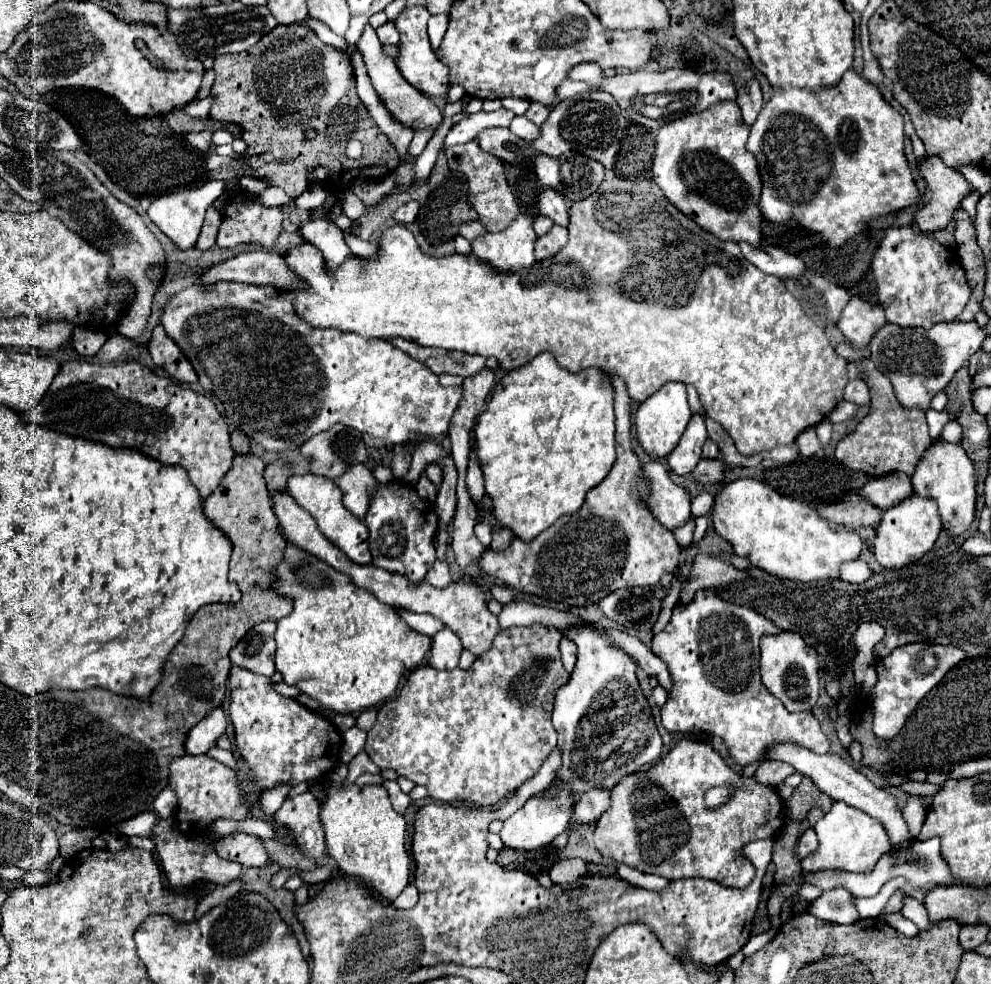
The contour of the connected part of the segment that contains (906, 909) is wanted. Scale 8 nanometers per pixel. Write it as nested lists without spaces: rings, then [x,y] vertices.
[[[911,896],[905,898],[905,906],[901,908],[901,914],[907,920],[911,920],[913,924],[917,924],[921,930],[929,930],[933,926],[933,922],[929,920],[929,914],[927,914],[925,906],[921,902],[917,902],[915,898],[911,898]]]

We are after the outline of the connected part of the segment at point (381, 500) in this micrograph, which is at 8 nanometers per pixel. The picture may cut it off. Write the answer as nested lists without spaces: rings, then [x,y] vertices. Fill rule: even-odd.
[[[393,480],[379,486],[365,514],[365,524],[369,528],[373,566],[393,574],[403,574],[409,584],[419,586],[425,580],[429,566],[435,562],[433,536],[437,532],[437,516],[433,514],[433,504],[421,500],[413,486]]]

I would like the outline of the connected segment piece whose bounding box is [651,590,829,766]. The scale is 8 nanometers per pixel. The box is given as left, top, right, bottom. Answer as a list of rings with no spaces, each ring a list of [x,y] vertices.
[[[699,590],[689,604],[677,604],[673,608],[673,616],[669,624],[653,636],[653,654],[659,656],[663,662],[667,662],[669,676],[671,676],[671,690],[667,694],[667,702],[661,706],[661,720],[663,726],[671,734],[717,734],[723,738],[729,756],[741,764],[753,764],[753,762],[765,762],[769,760],[769,748],[775,744],[795,744],[801,748],[807,748],[815,754],[829,750],[829,740],[819,728],[819,720],[813,716],[813,712],[795,712],[791,714],[781,700],[773,698],[773,694],[761,684],[759,678],[759,638],[763,634],[777,634],[779,628],[773,626],[773,622],[767,622],[765,616],[741,608],[735,604],[721,602],[715,592]]]

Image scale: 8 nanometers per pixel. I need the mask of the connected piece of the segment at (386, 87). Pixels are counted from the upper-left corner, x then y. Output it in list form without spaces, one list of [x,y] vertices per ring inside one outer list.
[[[369,24],[365,26],[365,30],[363,30],[361,38],[359,38],[359,50],[361,50],[363,58],[365,58],[365,66],[367,66],[371,82],[373,82],[373,88],[377,90],[381,102],[385,104],[385,108],[393,114],[393,118],[397,122],[401,122],[405,126],[415,126],[417,130],[427,128],[427,126],[437,128],[441,124],[441,112],[435,106],[435,102],[429,100],[419,90],[413,90],[413,86],[409,86],[409,82],[405,82],[405,78],[401,78],[401,72],[397,70],[397,64],[391,58],[381,54],[381,42],[379,42],[375,30]]]

